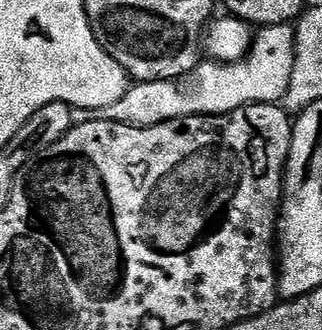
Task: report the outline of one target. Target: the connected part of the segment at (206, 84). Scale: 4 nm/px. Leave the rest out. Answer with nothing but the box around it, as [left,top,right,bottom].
[72,23,296,127]

